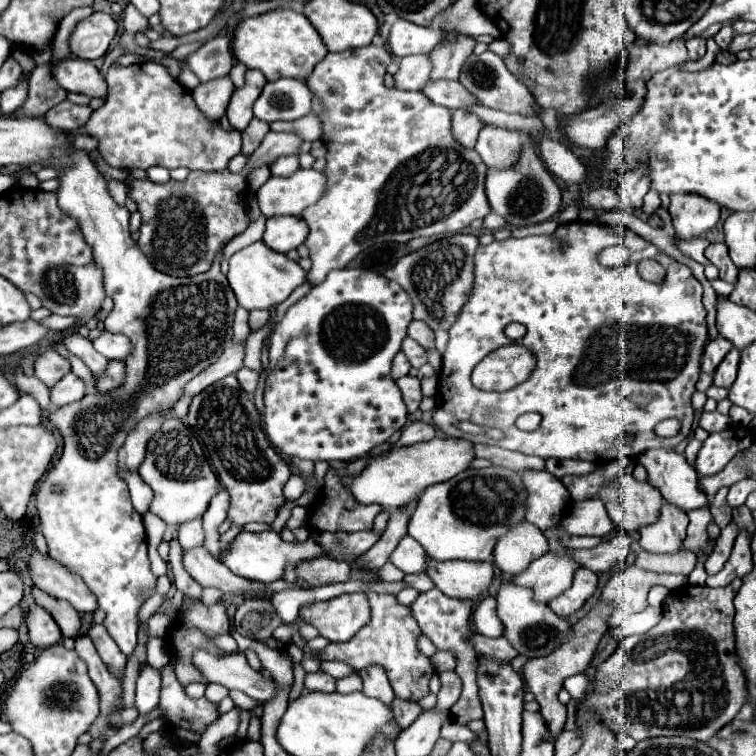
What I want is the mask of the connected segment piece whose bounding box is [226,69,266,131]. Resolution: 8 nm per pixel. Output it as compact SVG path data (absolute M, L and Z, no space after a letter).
M246 71L246 83L244 87L236 89L232 99L230 99L230 105L226 109L226 115L230 119L230 125L238 131L244 131L250 123L250 119L254 117L252 115L252 103L258 99L262 87L264 87L266 79L260 71Z

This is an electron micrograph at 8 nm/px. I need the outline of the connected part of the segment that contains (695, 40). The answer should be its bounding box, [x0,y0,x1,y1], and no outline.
[686,37,706,57]

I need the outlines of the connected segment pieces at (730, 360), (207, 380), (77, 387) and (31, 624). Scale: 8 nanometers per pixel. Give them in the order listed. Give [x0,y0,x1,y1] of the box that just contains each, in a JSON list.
[[714,347,740,387],[184,341,244,395],[50,373,84,407],[26,603,62,649]]

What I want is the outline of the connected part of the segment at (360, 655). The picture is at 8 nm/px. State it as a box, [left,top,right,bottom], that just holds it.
[318,591,436,701]

